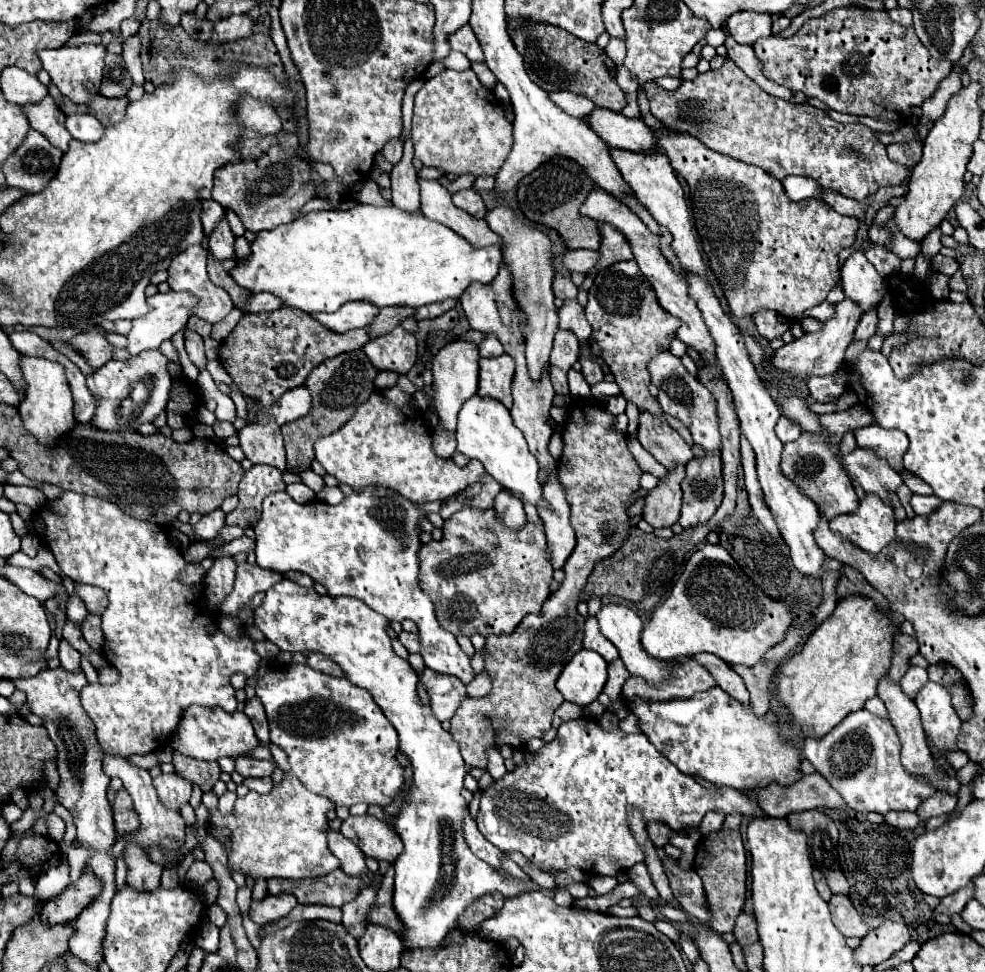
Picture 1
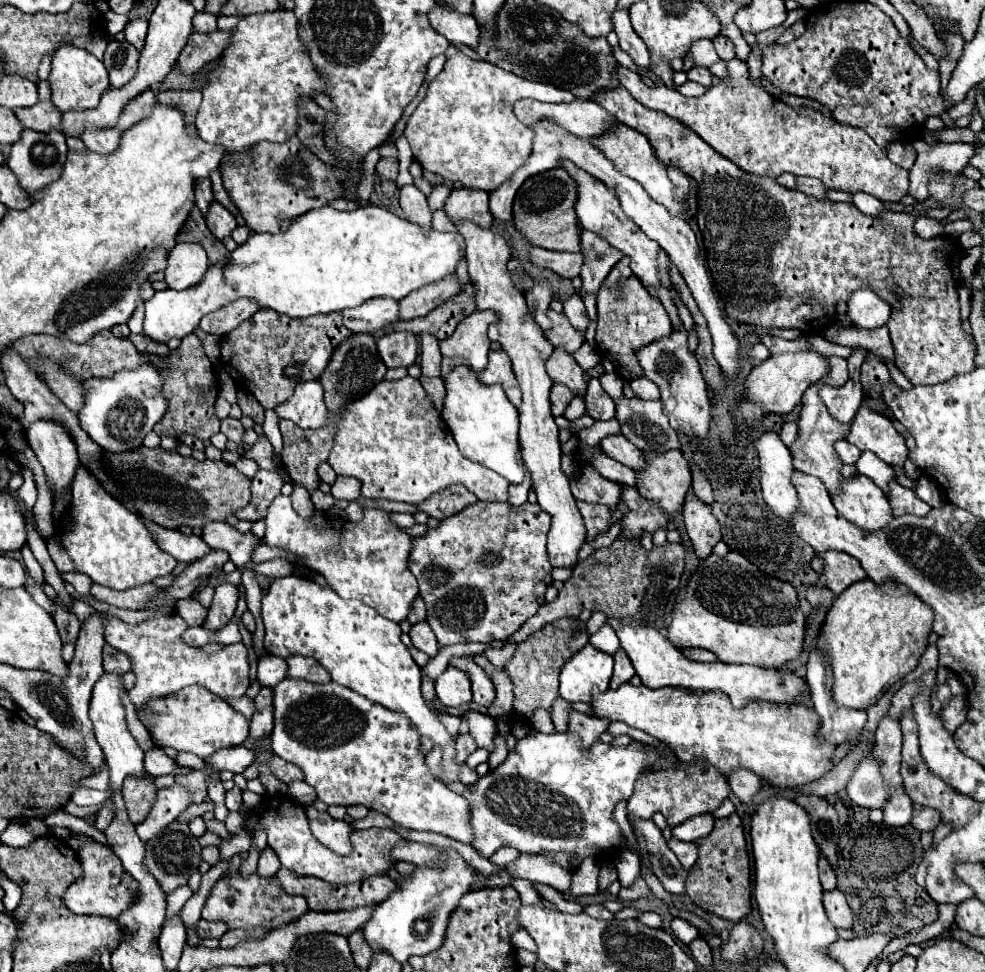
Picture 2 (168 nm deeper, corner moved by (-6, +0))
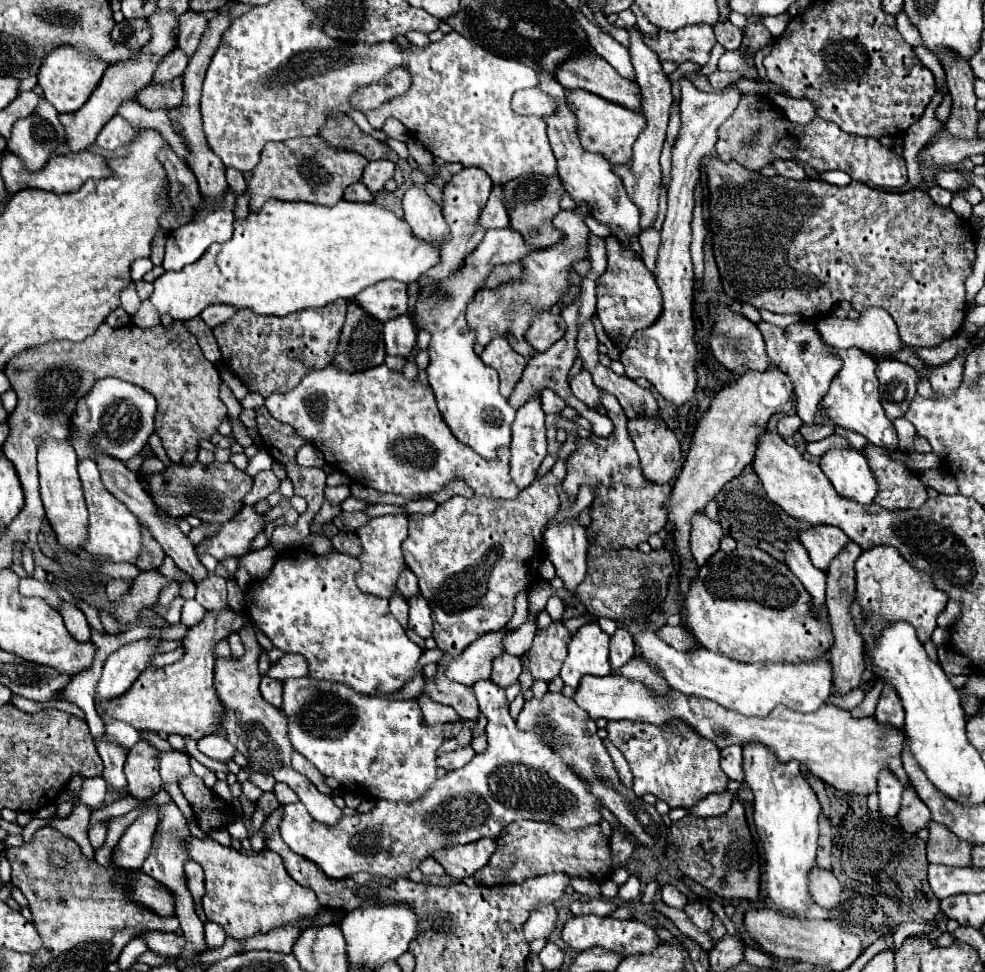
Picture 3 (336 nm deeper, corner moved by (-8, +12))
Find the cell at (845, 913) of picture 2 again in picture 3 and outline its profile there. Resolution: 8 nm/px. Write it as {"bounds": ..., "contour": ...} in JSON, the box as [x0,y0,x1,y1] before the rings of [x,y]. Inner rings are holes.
{"bounds":[808,865,842,909],"contour":[[[814,865],[810,871],[808,891],[816,905],[826,907],[826,909],[836,909],[840,903],[842,885],[838,883],[838,879],[834,877],[832,871],[826,871],[826,869],[820,869],[818,865]]]}

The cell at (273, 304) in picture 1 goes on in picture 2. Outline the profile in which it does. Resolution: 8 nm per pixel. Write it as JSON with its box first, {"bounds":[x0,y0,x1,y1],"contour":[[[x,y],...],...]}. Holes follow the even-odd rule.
{"bounds":[200,299,260,335],"contour":[[[238,299],[238,301],[232,301],[224,307],[220,307],[218,311],[212,311],[208,313],[202,321],[200,321],[200,327],[202,331],[206,333],[212,333],[212,335],[226,335],[228,331],[232,331],[236,325],[240,325],[242,321],[246,321],[248,317],[252,317],[256,311],[260,309],[260,305],[254,301],[254,299]]]}

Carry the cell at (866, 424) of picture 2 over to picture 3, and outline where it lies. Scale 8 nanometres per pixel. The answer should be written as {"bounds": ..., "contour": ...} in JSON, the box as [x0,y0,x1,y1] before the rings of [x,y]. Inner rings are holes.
{"bounds":[820,345,898,451],"contour":[[[826,345],[828,353],[834,353],[836,357],[842,359],[842,369],[836,373],[836,377],[830,383],[830,391],[822,397],[820,407],[826,411],[826,415],[840,427],[852,429],[860,435],[864,435],[870,443],[886,447],[890,451],[898,449],[898,437],[892,421],[884,415],[884,409],[880,405],[880,395],[878,395],[878,377],[876,377],[876,365],[878,361],[860,351],[860,349],[836,349]]]}

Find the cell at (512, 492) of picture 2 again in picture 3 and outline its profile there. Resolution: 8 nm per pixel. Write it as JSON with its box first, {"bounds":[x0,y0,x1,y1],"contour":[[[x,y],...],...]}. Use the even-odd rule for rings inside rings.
{"bounds":[510,395,546,489],"contour":[[[536,395],[516,411],[512,423],[512,459],[510,475],[524,489],[536,479],[536,471],[546,457],[546,427],[540,397]]]}

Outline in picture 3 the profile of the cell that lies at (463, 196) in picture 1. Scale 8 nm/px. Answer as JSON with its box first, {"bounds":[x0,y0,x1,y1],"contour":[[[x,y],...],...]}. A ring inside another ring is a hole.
{"bounds":[418,167,492,287],"contour":[[[466,167],[460,173],[456,173],[450,183],[446,183],[446,187],[444,187],[444,203],[442,203],[442,215],[444,215],[448,227],[450,227],[452,239],[440,249],[440,263],[436,267],[432,267],[418,281],[420,287],[428,285],[428,277],[432,277],[434,281],[442,281],[450,273],[458,271],[462,267],[462,259],[468,253],[472,253],[476,249],[476,245],[482,241],[484,229],[478,229],[478,217],[480,217],[480,211],[484,209],[484,205],[488,201],[490,191],[492,191],[492,181],[490,181],[488,173],[482,171],[482,169],[478,169],[478,167]]]}

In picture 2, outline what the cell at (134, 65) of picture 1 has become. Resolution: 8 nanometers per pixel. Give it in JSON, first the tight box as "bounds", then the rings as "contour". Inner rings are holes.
{"bounds":[124,17,148,51],"contour":[[[142,17],[132,19],[132,21],[124,27],[126,41],[128,41],[130,45],[134,45],[138,51],[142,51],[142,49],[144,49],[146,33],[148,33],[148,21],[146,21],[146,19],[142,19]]]}

